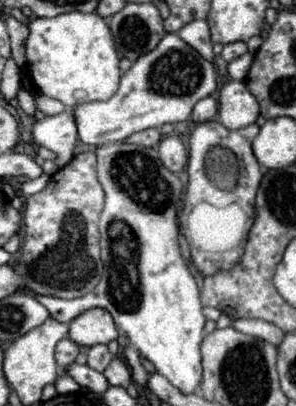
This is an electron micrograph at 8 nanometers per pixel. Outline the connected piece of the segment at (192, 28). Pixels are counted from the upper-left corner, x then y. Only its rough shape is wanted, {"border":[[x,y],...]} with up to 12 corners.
{"border":[[193,20],[179,30],[179,38],[213,62],[207,20]]}

